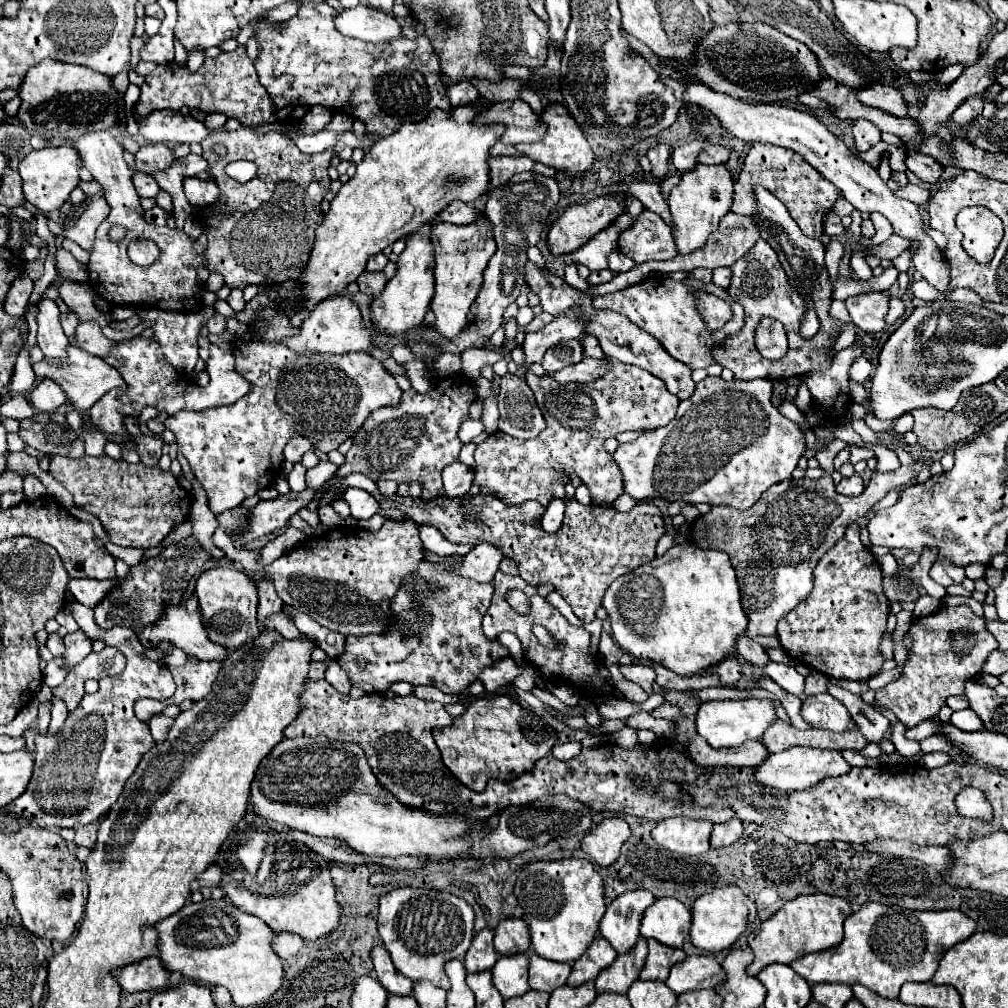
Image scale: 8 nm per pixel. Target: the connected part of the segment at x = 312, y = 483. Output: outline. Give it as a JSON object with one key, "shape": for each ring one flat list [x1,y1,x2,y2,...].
{"shape":[[321,460,317,466,307,470,307,488,319,490,323,486,323,482,327,482,335,474,335,470,337,470,337,466,333,462,329,462,329,460,323,462]]}

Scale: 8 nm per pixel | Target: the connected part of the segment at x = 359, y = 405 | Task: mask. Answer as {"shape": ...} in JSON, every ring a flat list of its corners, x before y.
{"shape":[[263,310,261,318,269,322,269,328,265,332,249,324,249,330,233,340,237,372,251,382,249,394,231,406,219,406,201,412,183,410,177,412,175,416,169,416,163,422,165,428,169,428,177,436,179,450,183,450,191,466,191,472,207,492,209,508,213,514,221,514,225,510,239,506,245,498,257,494,259,490,275,482,284,461,283,450,289,436,293,434,307,436,313,442,313,446,317,446,321,452,335,450,345,438,355,436,355,432,363,426,363,422,373,410,399,404,403,394,395,378,389,372,385,372,383,364,377,358,365,352,325,356,325,354,297,354,285,350,281,338,285,338,287,334,295,334,297,328,289,324,287,316,275,314,273,310]]}

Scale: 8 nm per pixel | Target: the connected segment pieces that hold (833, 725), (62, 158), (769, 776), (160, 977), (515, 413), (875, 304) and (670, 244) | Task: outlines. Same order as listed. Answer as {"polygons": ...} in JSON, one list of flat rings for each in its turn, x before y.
{"polygons":[[[817,694,809,696,809,700,803,702,801,716,815,728,825,728,831,732,847,732,853,728,851,714,847,708,835,700,831,694]],[[59,146,59,148,41,148,29,152,21,162,19,162,19,174,23,180,23,194,29,204,33,204,41,212,51,212,59,210,65,200,69,198,71,190,77,188,79,182,79,154,71,146]],[[797,746,797,748,777,752,777,754,769,754,769,758,765,758,755,768,753,776,765,788,789,794,789,792,795,792,795,790,807,790,827,776,839,776,839,774,845,774,849,770,851,770,851,766,845,762,841,752,821,750,821,748,799,748]],[[149,956,139,962,115,968,111,972,123,992,141,992,141,990,163,990,167,986,169,972,161,966,159,958]],[[505,374,499,388,499,430,513,438,536,438,545,428,545,418,531,388,515,374]],[[867,292,845,300,853,324,867,334,877,334,885,328,887,302,889,296,885,292]],[[647,208,637,216,633,226,621,232,617,246,625,256,635,260,635,264,647,260,671,260,677,256,671,226]]]}

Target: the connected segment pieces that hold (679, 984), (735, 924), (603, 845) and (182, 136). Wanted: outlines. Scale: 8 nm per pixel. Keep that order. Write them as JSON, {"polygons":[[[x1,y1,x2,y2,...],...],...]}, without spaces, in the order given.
{"polygons":[[[703,954,703,956,689,956,683,962,675,964,665,984,673,992,683,994,687,990,715,988,723,980,725,980,725,972,721,964,715,960,715,956]],[[721,886,699,896,691,908,693,924,691,924,691,944,705,950,705,952,719,952,729,948,745,930,749,914,751,914,751,900,743,894,739,886]],[[609,818,593,826,581,840,581,850,601,868,611,866,619,858,623,842,629,838,629,826,621,818]],[[167,110,151,112,145,120,141,120,139,132,147,142,161,142,169,148,177,144,201,144,209,136,209,128,203,120]]]}

